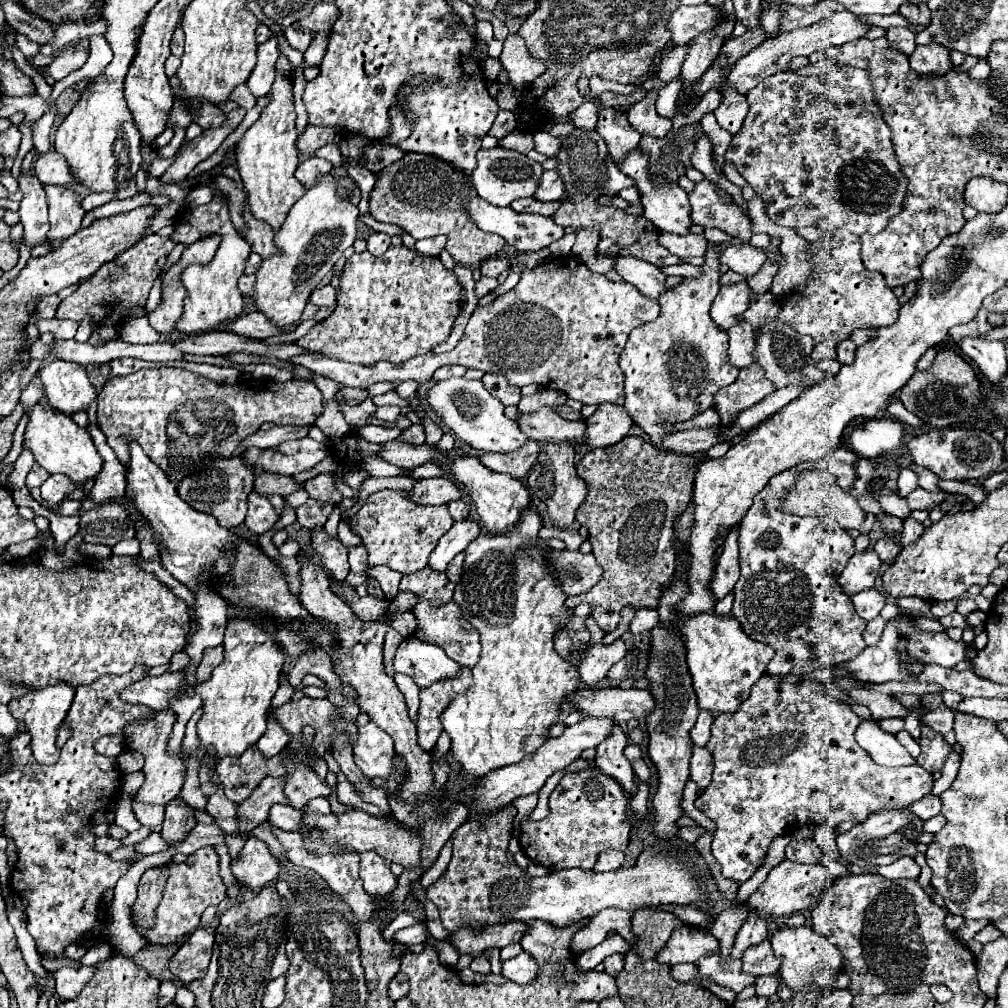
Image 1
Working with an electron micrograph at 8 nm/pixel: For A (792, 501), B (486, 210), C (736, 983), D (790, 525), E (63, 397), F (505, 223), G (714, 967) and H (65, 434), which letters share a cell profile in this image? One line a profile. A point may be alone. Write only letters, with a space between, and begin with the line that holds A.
A
B F
C G
D
E
H

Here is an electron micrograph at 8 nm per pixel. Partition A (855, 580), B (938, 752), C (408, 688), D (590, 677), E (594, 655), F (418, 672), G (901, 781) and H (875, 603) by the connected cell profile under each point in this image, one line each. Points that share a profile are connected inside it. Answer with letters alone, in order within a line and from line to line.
A
B
C
D E
F
G
H

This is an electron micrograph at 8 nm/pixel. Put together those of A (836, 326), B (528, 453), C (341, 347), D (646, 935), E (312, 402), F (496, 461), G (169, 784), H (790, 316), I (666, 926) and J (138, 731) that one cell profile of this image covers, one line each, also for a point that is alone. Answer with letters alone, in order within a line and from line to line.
A H
B F
C
D I
E
G J

